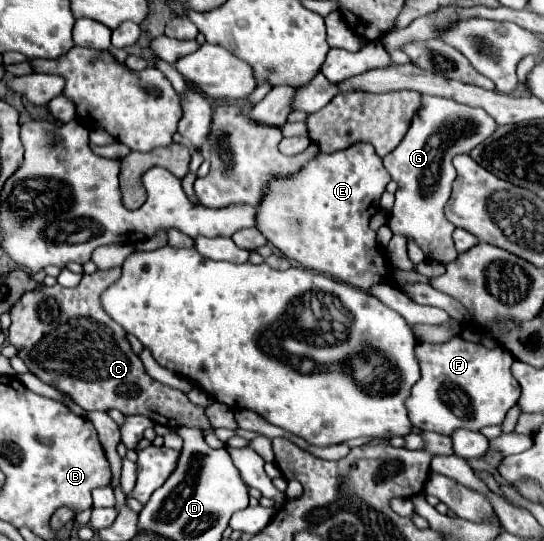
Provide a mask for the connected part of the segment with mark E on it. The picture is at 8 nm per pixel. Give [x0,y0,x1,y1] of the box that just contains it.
[257,142,391,290]

